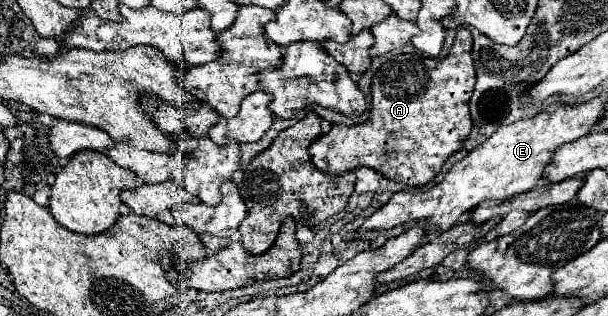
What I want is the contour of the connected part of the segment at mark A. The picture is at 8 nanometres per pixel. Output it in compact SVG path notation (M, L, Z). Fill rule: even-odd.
M462 26L458 28L454 44L444 60L412 60L412 54L402 54L384 62L372 78L372 108L368 120L364 124L354 126L336 124L326 134L320 134L320 138L316 138L316 142L312 142L312 146L308 148L310 160L316 168L330 174L340 174L354 170L358 166L368 166L372 170L382 172L382 176L408 186L426 184L440 172L446 158L460 148L462 138L466 138L472 130L468 102L474 84L476 70L472 60L472 36Z

